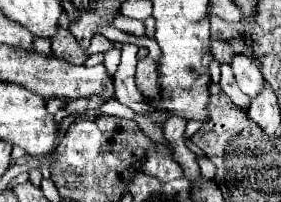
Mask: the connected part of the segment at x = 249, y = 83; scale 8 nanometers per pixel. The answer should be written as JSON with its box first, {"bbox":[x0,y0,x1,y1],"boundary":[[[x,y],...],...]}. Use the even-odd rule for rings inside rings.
{"bbox":[231,55,263,97],"boundary":[[[235,55],[231,61],[231,69],[239,83],[239,89],[249,97],[255,97],[255,93],[259,93],[259,89],[263,87],[263,75],[255,59],[249,55]]]}

